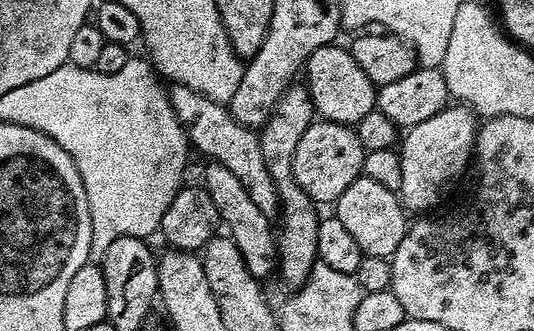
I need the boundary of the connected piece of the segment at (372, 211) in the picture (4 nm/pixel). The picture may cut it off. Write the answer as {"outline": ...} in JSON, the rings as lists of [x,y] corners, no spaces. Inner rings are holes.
{"outline":[[[362,176],[353,180],[353,184],[345,188],[345,192],[341,192],[339,201],[334,203],[333,214],[341,220],[341,224],[345,224],[353,240],[357,240],[363,254],[382,258],[390,258],[397,252],[397,244],[401,244],[409,225],[408,211],[398,193],[377,184],[377,180]]]}

